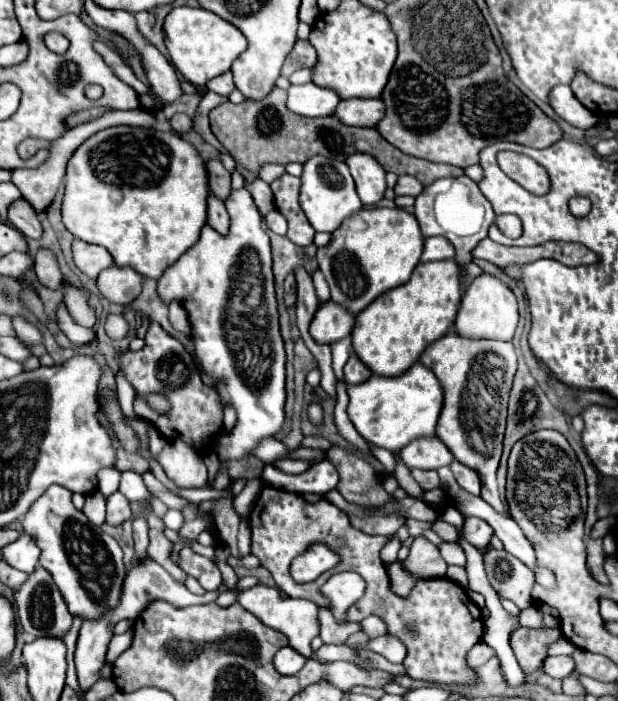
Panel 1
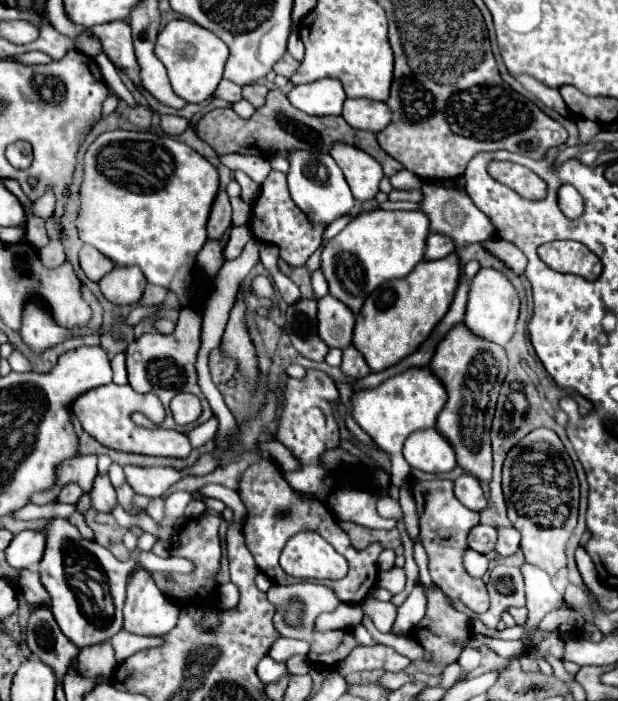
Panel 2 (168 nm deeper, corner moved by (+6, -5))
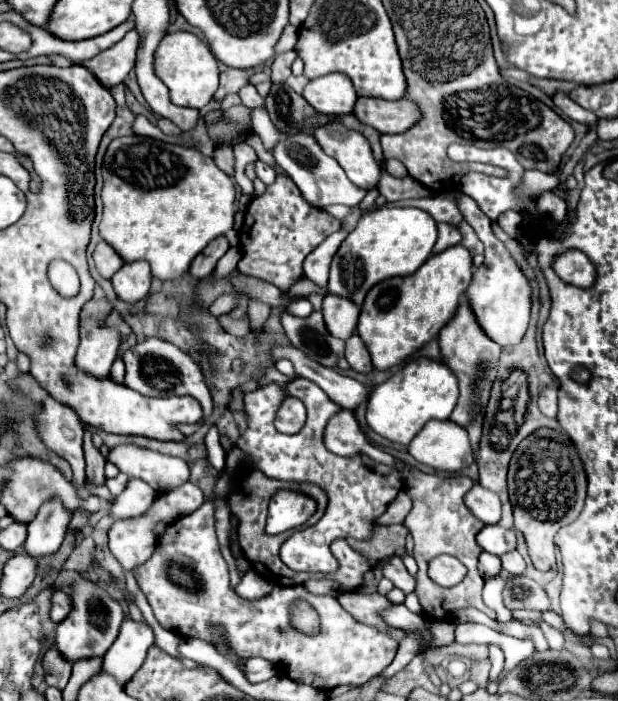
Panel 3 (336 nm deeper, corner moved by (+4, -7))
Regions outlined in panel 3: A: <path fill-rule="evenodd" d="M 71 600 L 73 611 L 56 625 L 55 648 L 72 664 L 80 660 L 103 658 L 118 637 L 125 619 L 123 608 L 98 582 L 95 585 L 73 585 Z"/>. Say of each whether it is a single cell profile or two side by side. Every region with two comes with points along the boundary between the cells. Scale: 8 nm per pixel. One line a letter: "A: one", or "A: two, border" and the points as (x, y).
A: one

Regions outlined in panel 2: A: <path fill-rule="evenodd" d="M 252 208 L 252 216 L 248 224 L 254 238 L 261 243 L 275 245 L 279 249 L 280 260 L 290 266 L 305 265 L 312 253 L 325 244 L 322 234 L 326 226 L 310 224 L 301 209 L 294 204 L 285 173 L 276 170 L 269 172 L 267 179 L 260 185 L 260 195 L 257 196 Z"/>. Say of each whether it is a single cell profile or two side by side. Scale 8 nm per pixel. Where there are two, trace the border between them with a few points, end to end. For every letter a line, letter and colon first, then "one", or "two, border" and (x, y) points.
A: one

